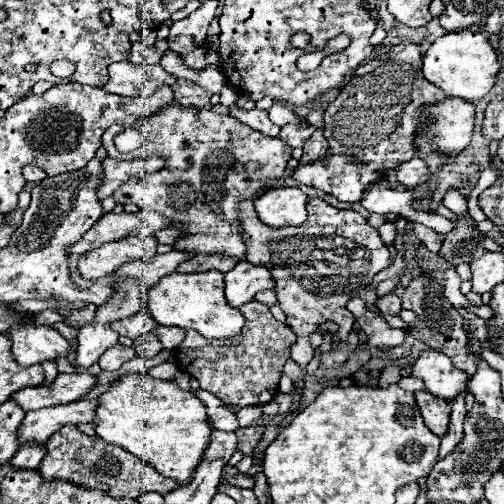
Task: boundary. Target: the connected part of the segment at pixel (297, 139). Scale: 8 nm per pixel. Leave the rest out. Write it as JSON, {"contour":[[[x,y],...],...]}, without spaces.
{"contour":[[[286,124],[286,126],[282,126],[282,130],[280,130],[280,138],[288,144],[288,146],[292,146],[292,148],[298,148],[298,146],[302,146],[312,134],[314,134],[314,126],[306,126],[306,128],[302,128],[302,126],[296,126],[296,124]]]}

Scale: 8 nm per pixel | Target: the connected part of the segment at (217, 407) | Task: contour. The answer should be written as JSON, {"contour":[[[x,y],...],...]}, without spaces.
{"contour":[[[198,390],[196,396],[204,402],[204,406],[206,406],[206,410],[208,410],[210,424],[212,424],[214,428],[218,428],[218,430],[230,430],[230,432],[234,432],[234,430],[238,428],[238,420],[236,420],[236,416],[234,416],[234,412],[230,412],[216,396],[212,396],[212,394],[206,392],[206,390]]]}

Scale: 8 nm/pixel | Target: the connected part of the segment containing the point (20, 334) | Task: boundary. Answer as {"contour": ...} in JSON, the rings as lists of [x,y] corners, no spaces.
{"contour":[[[24,324],[20,328],[12,328],[8,336],[12,340],[14,360],[24,368],[46,360],[58,360],[68,356],[72,350],[70,342],[50,326]]]}

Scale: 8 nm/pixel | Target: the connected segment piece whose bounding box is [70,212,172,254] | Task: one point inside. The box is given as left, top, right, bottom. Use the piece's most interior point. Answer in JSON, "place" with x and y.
{"place":[112,227]}

